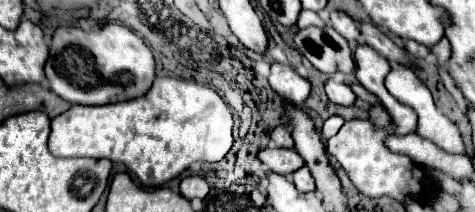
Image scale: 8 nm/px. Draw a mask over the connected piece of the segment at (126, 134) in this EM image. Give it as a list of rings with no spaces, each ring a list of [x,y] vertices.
[[[156,78],[144,96],[104,106],[72,106],[68,112],[56,116],[48,148],[60,158],[108,158],[124,164],[142,186],[156,188],[182,174],[192,162],[220,162],[232,148],[232,114],[226,102],[208,86],[182,78]]]

